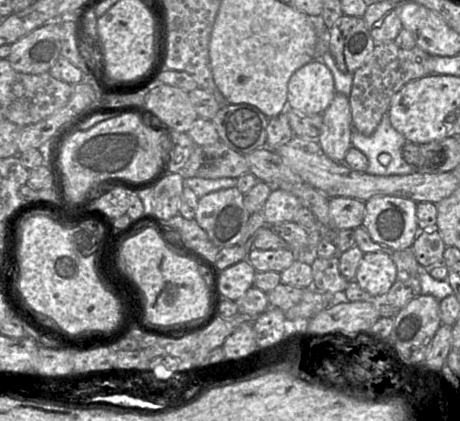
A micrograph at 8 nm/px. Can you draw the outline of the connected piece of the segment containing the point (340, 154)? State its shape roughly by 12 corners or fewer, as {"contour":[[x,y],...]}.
{"contour":[[336,92],[322,116],[318,142],[343,162],[352,147],[348,97]]}

